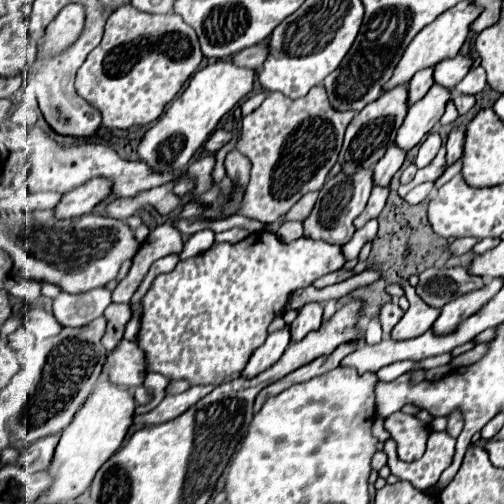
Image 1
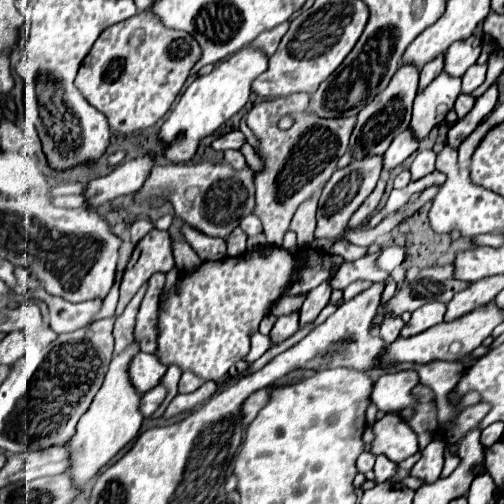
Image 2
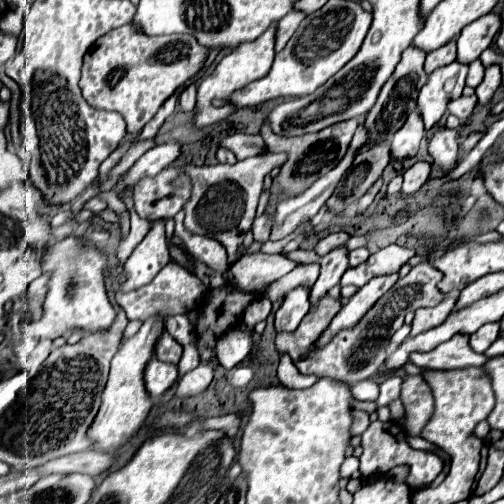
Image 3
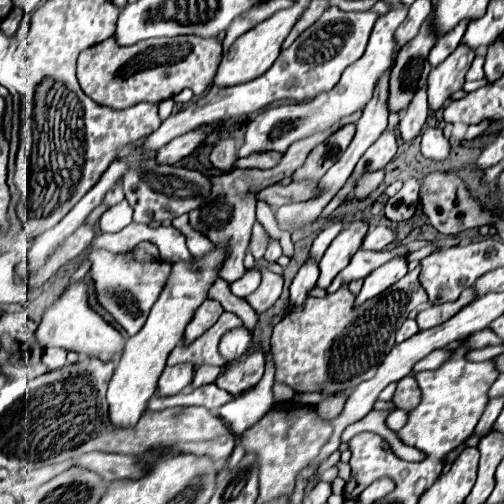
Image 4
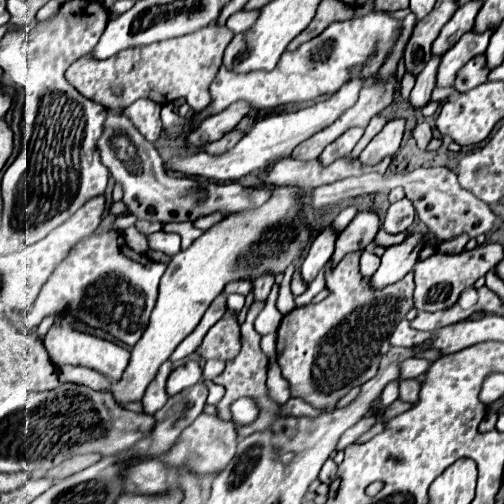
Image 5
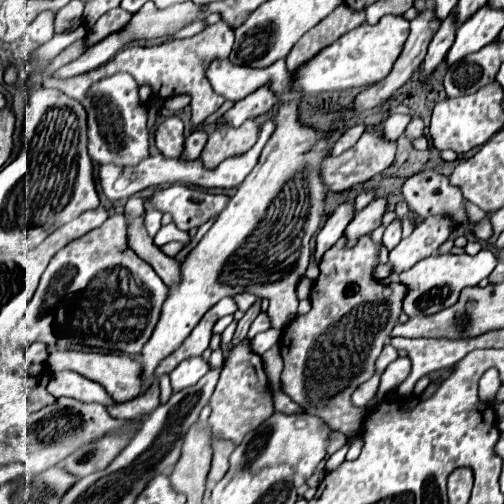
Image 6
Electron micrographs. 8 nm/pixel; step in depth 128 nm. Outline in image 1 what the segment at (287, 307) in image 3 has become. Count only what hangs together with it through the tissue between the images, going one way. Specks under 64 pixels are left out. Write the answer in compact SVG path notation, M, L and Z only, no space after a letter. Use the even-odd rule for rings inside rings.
M288 326L284 330L278 330L278 332L268 334L266 342L252 352L248 366L242 370L242 376L244 378L254 378L260 372L264 372L266 368L270 368L272 364L276 364L278 358L284 354L284 350L286 350L288 344L290 344Z

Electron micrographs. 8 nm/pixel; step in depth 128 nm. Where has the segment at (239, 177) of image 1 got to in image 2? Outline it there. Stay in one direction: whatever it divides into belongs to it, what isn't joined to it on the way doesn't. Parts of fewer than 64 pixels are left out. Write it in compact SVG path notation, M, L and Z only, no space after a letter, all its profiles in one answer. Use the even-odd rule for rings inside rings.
M226 150L226 152L224 152L224 160L226 160L234 170L246 168L246 158L242 156L240 150Z

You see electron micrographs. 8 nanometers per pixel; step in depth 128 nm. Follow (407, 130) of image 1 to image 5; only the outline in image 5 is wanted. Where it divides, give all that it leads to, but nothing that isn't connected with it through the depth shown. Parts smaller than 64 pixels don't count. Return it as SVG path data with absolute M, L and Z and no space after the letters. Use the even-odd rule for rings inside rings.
M492 30L484 32L484 34L476 34L476 32L466 32L440 60L438 66L438 76L436 76L436 86L446 88L452 86L456 80L458 70L476 54L484 54L488 40L492 36Z

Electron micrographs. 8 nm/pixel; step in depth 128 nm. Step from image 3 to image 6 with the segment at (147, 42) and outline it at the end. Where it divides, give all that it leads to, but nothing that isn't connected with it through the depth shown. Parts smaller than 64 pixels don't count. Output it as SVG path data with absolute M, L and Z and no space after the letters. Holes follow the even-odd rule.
M216 22L214 26L208 26L206 30L202 30L200 34L196 34L192 38L174 38L174 40L166 40L156 46L128 46L128 48L120 50L112 60L108 60L106 64L102 64L90 72L84 72L84 74L78 74L72 78L64 78L64 80L48 78L48 80L44 80L44 84L58 88L76 100L84 100L94 82L98 82L106 76L112 76L116 72L128 72L134 76L138 86L150 86L154 98L156 98L156 94L162 100L168 100L178 94L188 94L192 98L190 128L192 128L192 132L196 132L204 124L204 120L210 114L214 114L224 102L224 98L218 96L212 90L212 86L208 84L206 66L210 66L210 62L216 58L228 58L228 54L232 52L232 46L234 46L234 30L224 22Z

